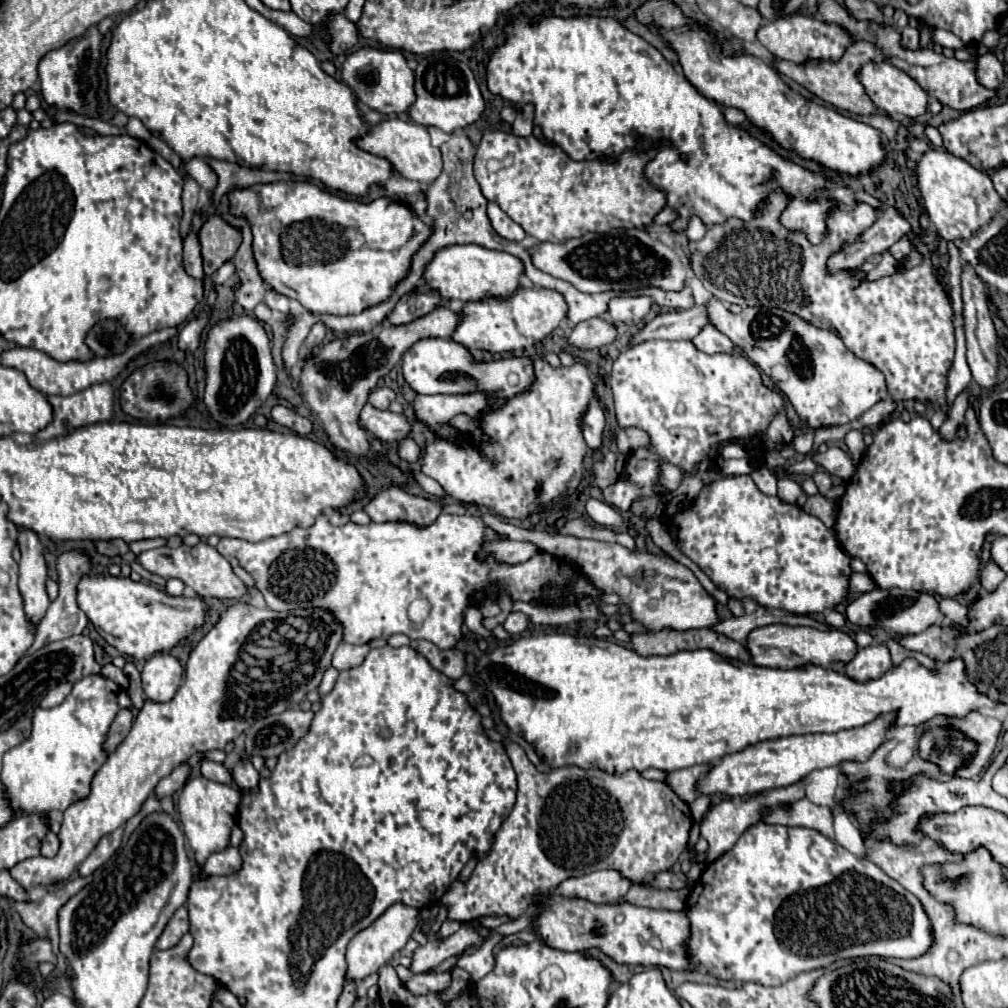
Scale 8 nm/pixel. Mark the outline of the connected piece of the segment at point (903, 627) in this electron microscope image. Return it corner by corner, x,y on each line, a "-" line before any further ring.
874,588
874,590
862,594
860,598
856,598
846,608
846,618
852,624
882,626
892,634
918,634
918,632
926,630
932,624
942,624
944,620
940,616
944,616
944,614
938,610
938,602
932,594
900,590
900,588
892,588
892,590

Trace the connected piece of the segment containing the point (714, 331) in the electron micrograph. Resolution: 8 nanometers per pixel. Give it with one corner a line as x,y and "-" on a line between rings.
708,324
696,338
692,338
692,342
696,344
698,350
702,350
706,354
734,352
734,344
730,342
730,338
726,338
726,334
722,334
714,324

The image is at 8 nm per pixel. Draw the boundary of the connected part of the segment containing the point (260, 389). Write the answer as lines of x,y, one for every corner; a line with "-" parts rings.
246,314
218,320
206,330
204,364
204,402
212,418
224,428
244,424
268,400
276,384
276,366
270,352
270,338
262,324

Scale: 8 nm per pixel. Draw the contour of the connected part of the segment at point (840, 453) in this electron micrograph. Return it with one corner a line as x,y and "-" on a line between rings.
828,448
828,452
816,454
814,460
816,460
824,470
828,470
830,474
842,478
844,482
846,482
846,480
854,474
854,470
856,470
854,464
852,464
852,460
850,460
850,456
848,456
844,450
840,450
840,448

